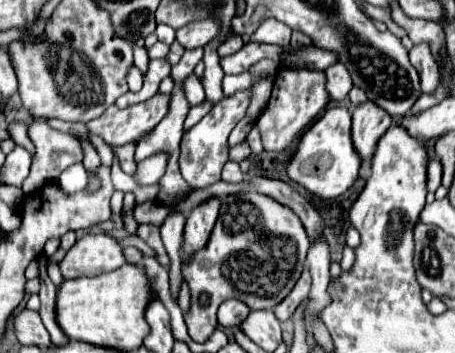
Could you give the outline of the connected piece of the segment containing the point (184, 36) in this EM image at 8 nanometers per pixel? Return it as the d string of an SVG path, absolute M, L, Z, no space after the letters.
M213 19L205 21L193 21L181 29L177 29L177 41L183 49L197 49L207 45L219 31L219 23Z

